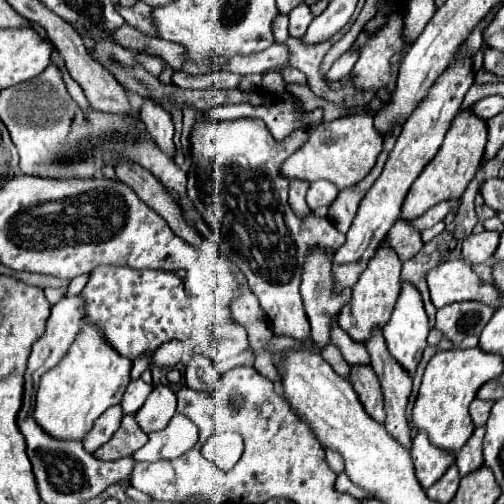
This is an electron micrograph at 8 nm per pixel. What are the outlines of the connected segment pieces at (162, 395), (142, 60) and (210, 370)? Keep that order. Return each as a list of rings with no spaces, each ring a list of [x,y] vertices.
[[[156,385],[154,391],[148,395],[146,403],[134,413],[134,417],[144,433],[152,433],[164,429],[174,413],[176,413],[174,391],[166,385]]]
[[[148,55],[138,57],[138,63],[144,65],[146,71],[152,73],[152,75],[156,75],[156,77],[158,77],[158,75],[164,71],[164,67],[166,67],[166,63],[164,63],[162,59],[154,59],[154,57],[148,57]]]
[[[194,355],[192,361],[188,363],[184,379],[186,379],[186,385],[190,389],[194,387],[202,393],[208,393],[208,391],[214,391],[214,387],[218,383],[218,371],[214,369],[212,361],[208,361],[206,357]]]

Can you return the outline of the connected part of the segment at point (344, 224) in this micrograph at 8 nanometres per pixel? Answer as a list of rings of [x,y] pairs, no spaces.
[[[388,135],[384,141],[386,141],[386,143],[384,143],[384,149],[382,149],[382,153],[378,155],[378,161],[376,161],[374,169],[364,177],[364,181],[358,183],[356,187],[350,187],[350,189],[340,191],[338,199],[328,207],[328,219],[330,219],[342,233],[346,233],[346,231],[350,229],[352,219],[356,217],[356,209],[358,209],[362,197],[364,197],[366,191],[372,187],[372,183],[378,179],[378,175],[382,173],[384,163],[386,163],[386,157],[388,157],[388,151],[394,147],[396,137],[390,137],[390,135]]]

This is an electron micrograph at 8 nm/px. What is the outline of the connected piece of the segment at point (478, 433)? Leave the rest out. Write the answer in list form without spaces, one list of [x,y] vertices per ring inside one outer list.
[[[476,427],[472,437],[466,441],[466,445],[456,453],[456,465],[458,465],[462,477],[480,469],[480,465],[484,465],[484,459],[482,459],[484,433],[486,433],[484,427]]]

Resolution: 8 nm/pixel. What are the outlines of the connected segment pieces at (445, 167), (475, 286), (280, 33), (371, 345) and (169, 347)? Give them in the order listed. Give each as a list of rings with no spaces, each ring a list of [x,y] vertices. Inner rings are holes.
[[[470,109],[458,113],[458,117],[454,119],[454,125],[450,125],[450,129],[446,133],[446,139],[444,139],[438,155],[426,165],[426,169],[412,183],[412,187],[406,195],[406,201],[402,205],[402,221],[418,219],[418,217],[422,217],[422,213],[432,209],[434,205],[438,205],[442,201],[458,199],[480,167],[484,147],[486,147],[486,137],[488,137],[486,121],[474,117],[474,113]]]
[[[446,261],[426,273],[430,299],[436,309],[454,301],[480,301],[498,307],[498,289],[484,283],[466,261]]]
[[[278,15],[274,19],[274,37],[276,43],[284,43],[290,35],[288,35],[288,15]]]
[[[378,329],[374,331],[374,335],[366,341],[366,349],[370,353],[372,369],[374,369],[374,373],[378,373],[378,381],[380,381],[382,393],[384,393],[384,409],[386,409],[386,423],[384,423],[384,427],[400,445],[404,445],[404,449],[410,451],[412,437],[410,437],[410,425],[408,425],[408,419],[406,419],[406,405],[408,405],[408,397],[410,397],[410,391],[412,391],[412,377],[406,375],[406,371],[388,353],[386,341],[382,337],[382,331],[378,331]]]
[[[168,341],[160,349],[156,349],[156,353],[152,355],[150,367],[166,367],[166,369],[176,367],[182,355],[184,355],[184,345],[180,341]]]

